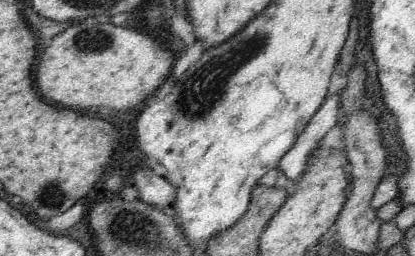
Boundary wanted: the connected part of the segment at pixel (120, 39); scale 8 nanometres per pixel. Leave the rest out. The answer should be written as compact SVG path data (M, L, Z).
M95 18L73 22L67 30L63 30L59 36L47 44L47 56L45 50L39 52L37 64L35 64L35 84L39 94L55 102L59 106L85 106L85 108L113 108L113 110L129 110L143 102L169 74L171 70L171 52L163 50L159 42L155 42L151 36L137 32L135 28L117 28L113 24L95 24Z

